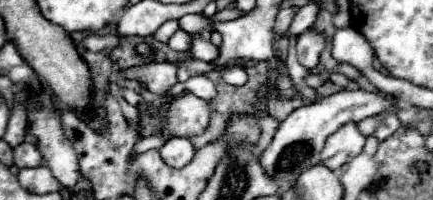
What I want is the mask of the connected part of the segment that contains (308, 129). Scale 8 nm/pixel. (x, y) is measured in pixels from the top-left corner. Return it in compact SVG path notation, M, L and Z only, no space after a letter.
M341 89L329 97L317 99L315 103L303 105L295 109L285 121L281 121L271 145L261 153L261 165L277 183L283 181L295 181L305 169L313 167L319 159L321 147L325 145L325 139L335 133L339 127L347 123L357 123L365 117L373 117L379 113L385 113L393 107L397 107L399 99L393 95L387 95L383 91L363 91L363 89Z

